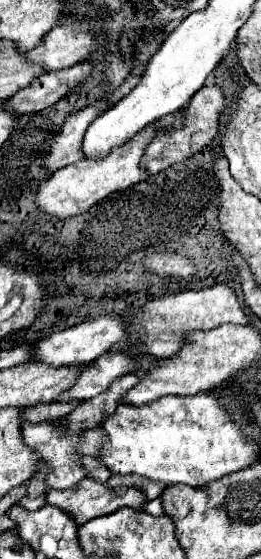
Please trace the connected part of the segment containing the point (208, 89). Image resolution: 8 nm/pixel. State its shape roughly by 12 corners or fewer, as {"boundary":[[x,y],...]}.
{"boundary":[[202,87],[186,107],[188,127],[156,135],[142,167],[152,175],[212,145],[226,99]]}

